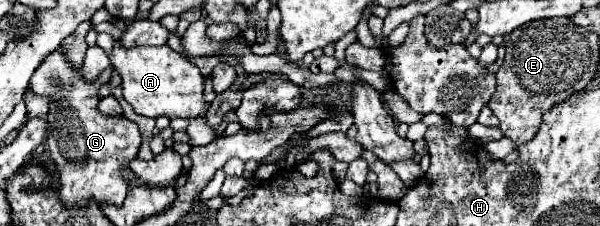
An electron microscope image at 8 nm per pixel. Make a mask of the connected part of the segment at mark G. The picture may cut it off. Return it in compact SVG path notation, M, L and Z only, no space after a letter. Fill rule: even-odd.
M62 49L50 53L34 71L30 89L36 95L48 97L48 151L60 175L60 197L68 205L84 203L92 197L98 203L122 205L128 193L124 167L138 157L142 135L134 121L126 117L108 117L98 111L102 99L100 87L112 77L112 67L104 69L94 81L88 81L82 69L74 67Z

